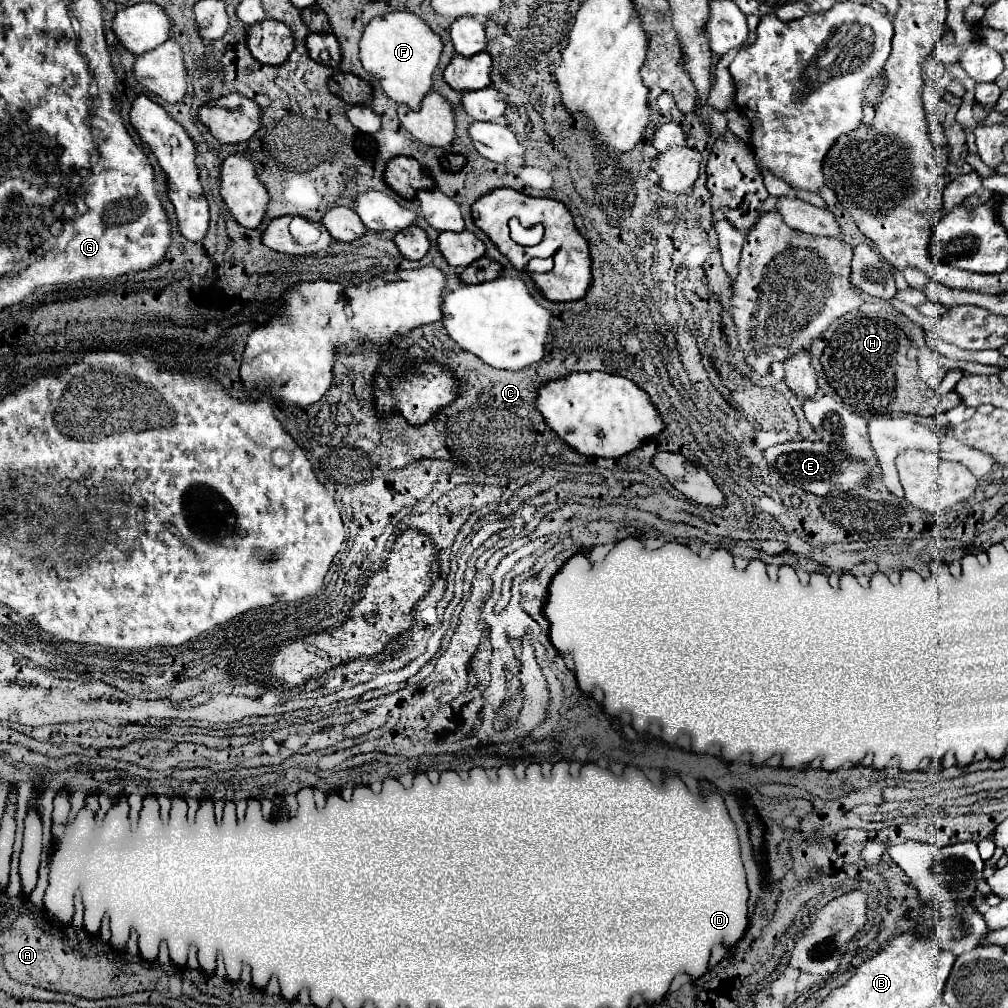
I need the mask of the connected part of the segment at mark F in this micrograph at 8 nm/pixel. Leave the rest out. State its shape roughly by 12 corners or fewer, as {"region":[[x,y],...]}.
{"region":[[410,11],[374,17],[360,39],[384,93],[420,109],[444,41]]}

